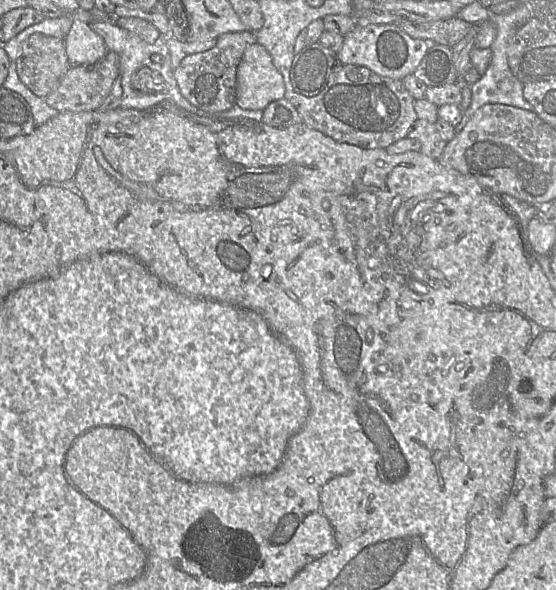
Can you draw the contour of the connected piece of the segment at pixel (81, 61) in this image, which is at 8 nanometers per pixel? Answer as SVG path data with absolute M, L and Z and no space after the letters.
M73 18L73 24L65 37L65 51L71 66L92 64L109 52L103 39L90 27L90 21Z

